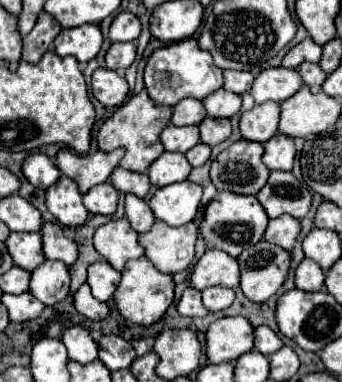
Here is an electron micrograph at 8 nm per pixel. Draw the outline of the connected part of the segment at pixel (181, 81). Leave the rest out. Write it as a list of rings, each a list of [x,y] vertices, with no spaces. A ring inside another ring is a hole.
[[[189,38],[189,40],[161,46],[149,56],[145,66],[145,88],[155,104],[175,106],[179,100],[187,96],[205,100],[205,96],[223,88],[223,70],[213,64],[209,52],[201,50],[199,44],[193,38]]]

